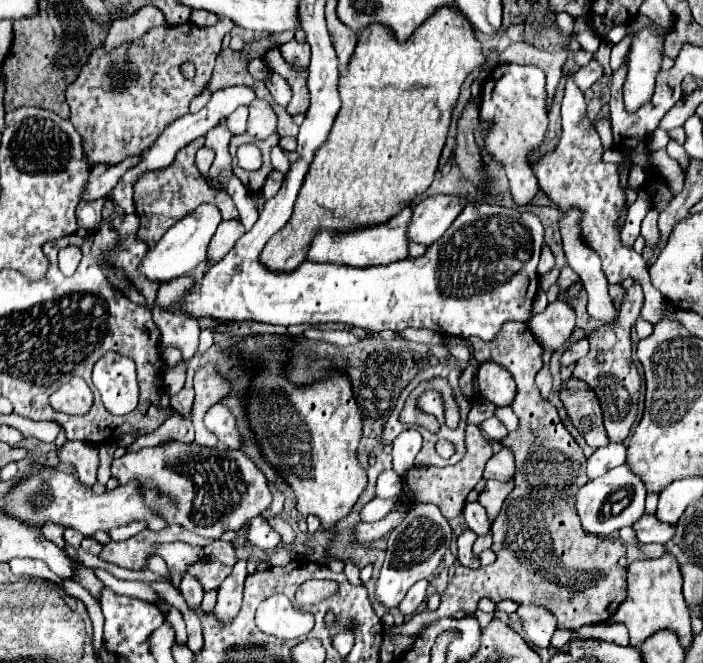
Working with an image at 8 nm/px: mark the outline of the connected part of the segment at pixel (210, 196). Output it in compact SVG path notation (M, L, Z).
M204 137L194 139L188 147L184 147L184 149L178 151L176 161L172 163L172 167L166 167L162 171L148 171L134 185L136 215L140 217L138 237L144 239L148 245L154 245L168 231L168 227L172 227L176 221L180 221L182 217L186 217L188 213L192 213L202 203L214 203L220 209L222 219L226 219L226 221L228 219L240 219L240 215L238 215L238 211L236 211L230 195L212 189L206 183L206 179L202 177L202 173L198 171L196 163L194 163L194 157L196 157L196 151L202 145L204 145Z

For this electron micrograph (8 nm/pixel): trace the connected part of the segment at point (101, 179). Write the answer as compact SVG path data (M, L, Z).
M128 157L114 167L108 167L108 165L94 167L88 177L88 187L84 187L84 195L80 195L80 199L94 201L98 197L104 197L118 183L120 175L124 175L124 171L128 171L128 167L136 165L138 161L140 161L140 157Z

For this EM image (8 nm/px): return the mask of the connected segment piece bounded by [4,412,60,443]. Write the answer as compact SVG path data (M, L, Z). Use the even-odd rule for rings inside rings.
M14 412L4 415L4 424L18 429L24 437L34 436L48 443L54 442L60 431L56 422L32 421Z

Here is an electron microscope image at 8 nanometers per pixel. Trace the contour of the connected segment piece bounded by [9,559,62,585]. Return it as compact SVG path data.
M12 559L9 566L16 575L36 575L42 579L50 579L58 585L62 583L62 579L58 575L54 575L44 561L38 561L38 559Z

